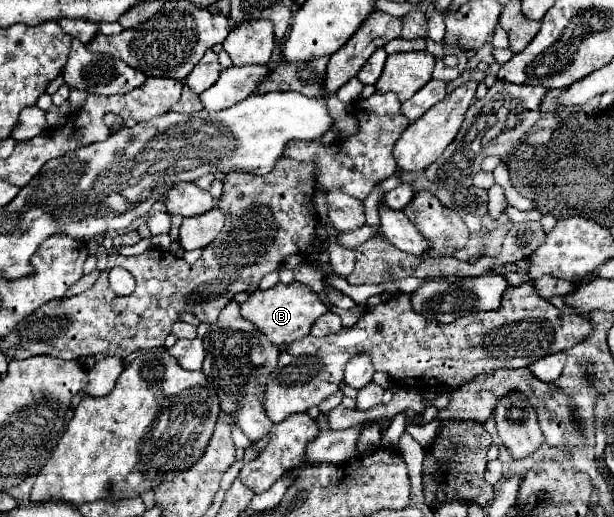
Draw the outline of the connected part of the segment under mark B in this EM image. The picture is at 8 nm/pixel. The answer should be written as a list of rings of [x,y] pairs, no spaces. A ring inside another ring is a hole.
[[[294,281],[292,285],[274,285],[266,291],[254,291],[242,307],[242,317],[252,321],[274,345],[288,345],[294,343],[310,333],[312,323],[328,311],[328,307],[318,299],[316,293],[312,293],[306,285]]]

